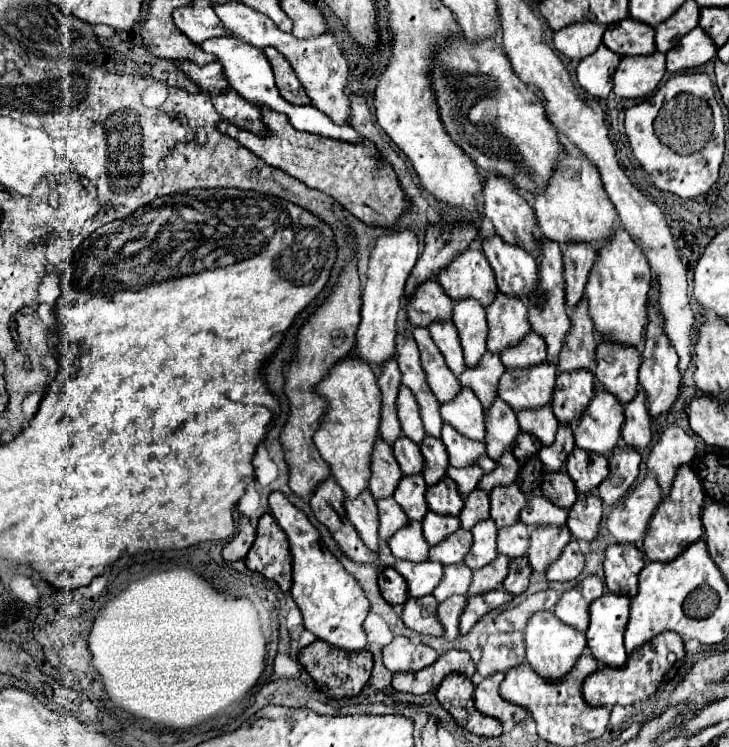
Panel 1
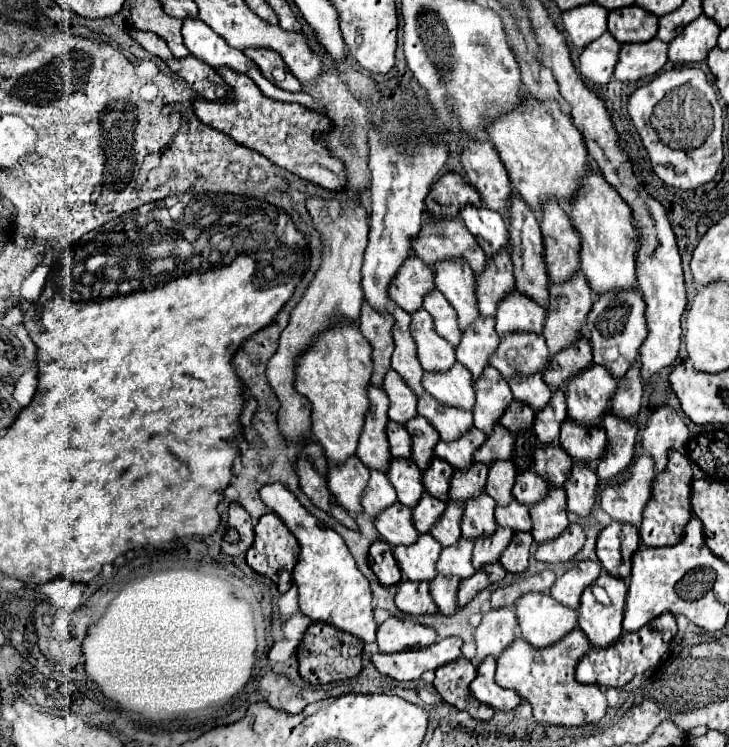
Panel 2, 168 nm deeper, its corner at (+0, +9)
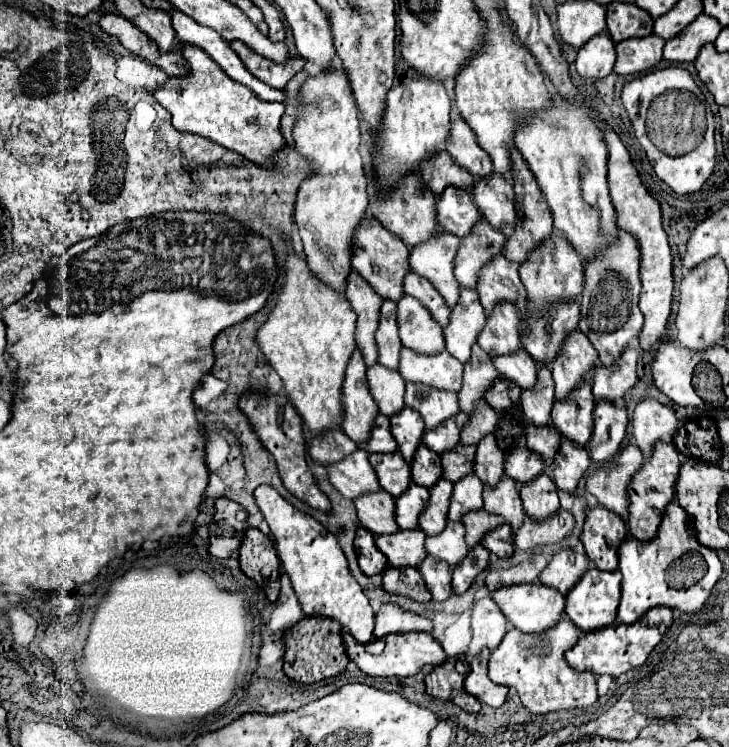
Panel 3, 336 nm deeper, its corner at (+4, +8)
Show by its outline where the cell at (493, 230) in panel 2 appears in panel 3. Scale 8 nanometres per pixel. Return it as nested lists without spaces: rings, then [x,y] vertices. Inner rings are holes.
[[[448,186],[448,190],[444,190],[444,194],[438,196],[436,210],[440,226],[458,238],[468,236],[472,226],[476,226],[476,222],[482,220],[482,214],[474,204],[472,194],[456,186]]]

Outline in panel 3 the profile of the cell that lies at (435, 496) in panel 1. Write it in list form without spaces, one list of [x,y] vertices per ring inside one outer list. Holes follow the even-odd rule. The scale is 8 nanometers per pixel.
[[[424,444],[416,450],[416,456],[410,464],[412,468],[412,482],[424,488],[432,488],[440,476],[442,476],[442,466],[440,466],[440,456],[432,450],[428,450]]]

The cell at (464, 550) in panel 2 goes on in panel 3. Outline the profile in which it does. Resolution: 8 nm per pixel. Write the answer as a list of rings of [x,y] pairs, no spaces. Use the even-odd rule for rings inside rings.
[[[448,520],[444,532],[426,538],[426,550],[434,558],[448,562],[452,568],[458,566],[468,556],[468,546],[464,542],[464,526],[460,522]]]

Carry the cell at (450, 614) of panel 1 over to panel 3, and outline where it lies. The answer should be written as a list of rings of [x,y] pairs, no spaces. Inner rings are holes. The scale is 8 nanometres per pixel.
[[[428,556],[420,564],[420,574],[432,594],[434,602],[444,602],[452,596],[452,568],[446,562]]]

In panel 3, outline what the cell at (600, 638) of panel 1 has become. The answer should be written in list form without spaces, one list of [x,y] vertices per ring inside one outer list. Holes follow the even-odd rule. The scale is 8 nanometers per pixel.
[[[590,568],[580,578],[580,582],[568,592],[564,612],[582,632],[594,632],[598,628],[614,624],[618,602],[620,602],[620,580],[622,580],[620,572],[602,572],[598,568]]]

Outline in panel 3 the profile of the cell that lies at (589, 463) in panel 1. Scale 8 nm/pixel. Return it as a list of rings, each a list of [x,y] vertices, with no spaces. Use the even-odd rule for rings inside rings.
[[[580,384],[566,400],[558,400],[552,410],[552,424],[564,438],[578,446],[586,446],[594,430],[594,396],[590,384]]]

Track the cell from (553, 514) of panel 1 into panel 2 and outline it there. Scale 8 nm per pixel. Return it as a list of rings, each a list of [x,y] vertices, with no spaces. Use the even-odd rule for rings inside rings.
[[[524,471],[516,477],[516,483],[512,487],[514,497],[524,503],[524,505],[534,505],[534,501],[544,499],[544,495],[548,493],[548,483],[536,475],[534,471]]]

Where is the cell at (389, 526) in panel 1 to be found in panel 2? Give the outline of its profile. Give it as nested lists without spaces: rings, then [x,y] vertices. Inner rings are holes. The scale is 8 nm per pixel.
[[[370,469],[370,479],[368,485],[364,489],[364,495],[360,499],[364,511],[374,517],[374,513],[382,511],[384,507],[392,505],[397,501],[397,494],[390,481],[386,477],[386,473],[380,473],[376,469]]]

